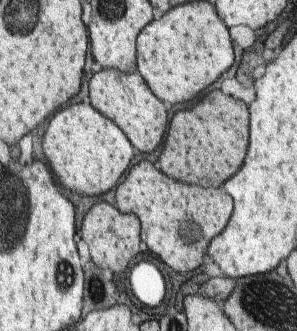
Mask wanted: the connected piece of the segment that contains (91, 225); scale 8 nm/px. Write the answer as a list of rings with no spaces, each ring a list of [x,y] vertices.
[[[98,202],[84,216],[79,236],[85,245],[86,256],[96,266],[120,274],[126,271],[129,261],[141,252],[141,231],[141,221],[135,214],[123,213],[108,202]]]

